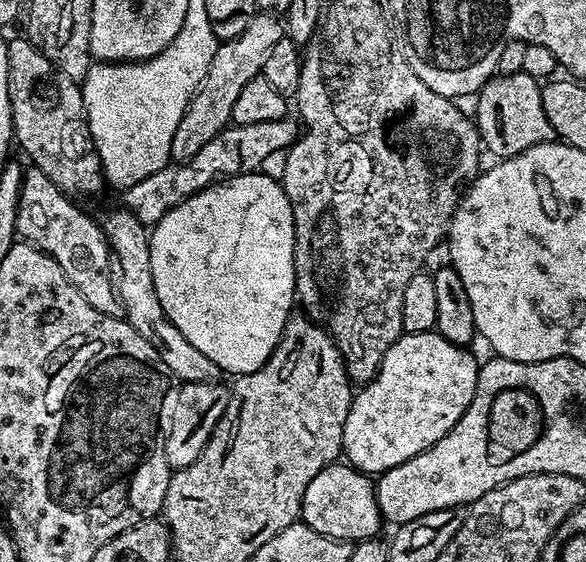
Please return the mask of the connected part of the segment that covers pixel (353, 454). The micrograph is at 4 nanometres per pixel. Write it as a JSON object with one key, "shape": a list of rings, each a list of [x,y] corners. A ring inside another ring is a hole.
{"shape":[[[435,330],[401,335],[390,349],[386,349],[386,357],[382,357],[374,378],[353,394],[342,429],[343,458],[357,471],[376,477],[438,442],[462,417],[462,413],[466,413],[476,392],[478,362],[470,352],[457,343],[446,341],[446,337],[436,334]]]}

